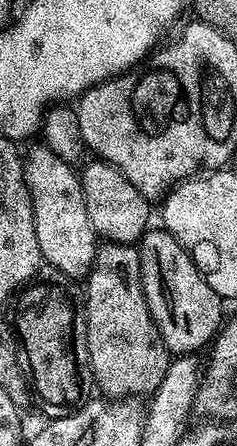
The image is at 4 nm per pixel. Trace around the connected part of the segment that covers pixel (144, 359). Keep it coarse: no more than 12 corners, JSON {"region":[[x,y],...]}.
{"region":[[130,243],[97,246],[84,295],[95,390],[151,397],[170,352]]}

